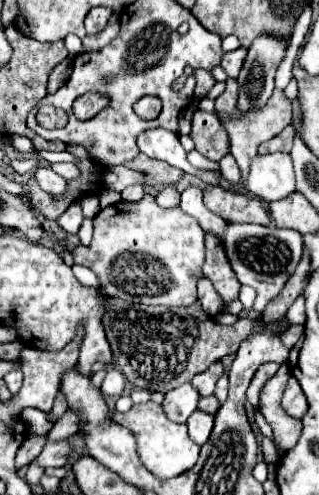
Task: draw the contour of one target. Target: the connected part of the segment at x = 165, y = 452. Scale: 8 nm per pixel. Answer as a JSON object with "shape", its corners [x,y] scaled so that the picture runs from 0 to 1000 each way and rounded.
{"shape":[[[486,812],[417,816],[404,832],[348,832],[348,848],[373,861],[404,865],[429,885],[429,913],[461,949],[473,949],[492,966],[549,966],[586,949],[599,949],[624,925],[624,901],[592,885],[586,857],[549,857],[511,832],[511,824]]]}

